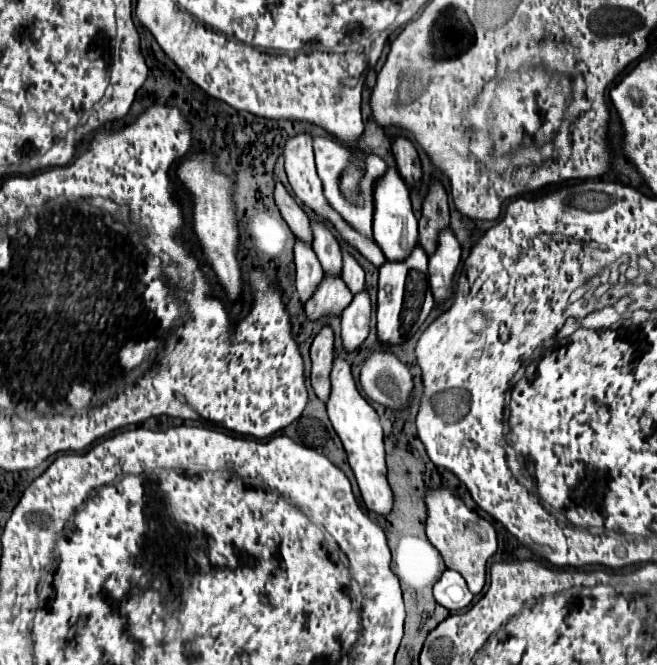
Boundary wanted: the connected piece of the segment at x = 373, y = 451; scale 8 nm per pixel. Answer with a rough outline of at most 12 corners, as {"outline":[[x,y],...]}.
{"outline":[[336,357],[328,417],[368,511],[388,515],[380,417]]}

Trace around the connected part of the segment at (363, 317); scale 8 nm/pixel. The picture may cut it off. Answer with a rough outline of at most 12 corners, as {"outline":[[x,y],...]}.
{"outline":[[362,291],[342,313],[342,345],[356,351],[370,333],[370,299]]}

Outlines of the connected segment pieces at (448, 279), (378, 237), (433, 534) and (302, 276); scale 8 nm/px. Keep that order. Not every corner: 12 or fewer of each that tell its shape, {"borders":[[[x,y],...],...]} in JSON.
{"borders":[[[450,229],[430,257],[430,287],[436,303],[452,295],[460,243]],[[396,169],[374,189],[374,241],[396,263],[418,245],[410,191]],[[452,489],[430,491],[426,535],[478,595],[498,549],[492,523]],[[294,247],[296,293],[304,305],[324,271],[312,247]]]}

